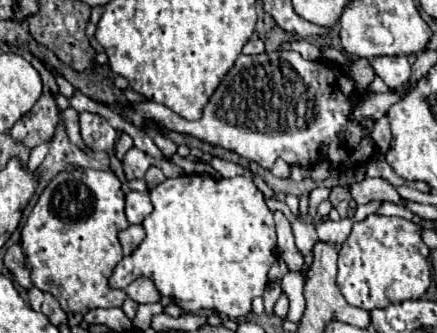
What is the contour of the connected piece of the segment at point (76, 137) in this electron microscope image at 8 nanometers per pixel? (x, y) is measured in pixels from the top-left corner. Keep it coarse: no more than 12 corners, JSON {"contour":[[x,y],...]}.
{"contour":[[75,108],[61,110],[65,132],[69,140],[85,148],[79,134],[79,112]]}

